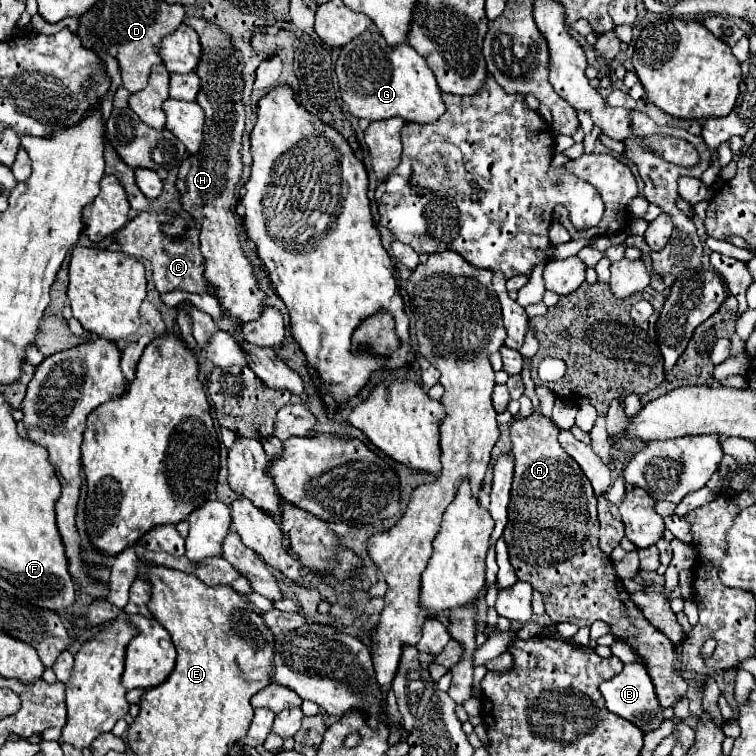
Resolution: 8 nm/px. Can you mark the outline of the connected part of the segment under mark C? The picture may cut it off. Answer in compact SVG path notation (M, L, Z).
M157 211L157 213L133 215L129 219L129 223L123 229L119 229L115 235L115 241L121 245L121 251L127 257L133 257L139 261L145 257L151 263L153 283L159 293L167 293L173 289L181 289L181 291L189 291L189 293L207 293L207 281L203 277L205 259L199 253L199 241L197 241L199 225L193 221L189 225L189 237L185 237L185 241L177 241L177 245L173 245L173 241L165 241L165 237L161 237L161 231L157 229L157 217L175 217L175 213Z

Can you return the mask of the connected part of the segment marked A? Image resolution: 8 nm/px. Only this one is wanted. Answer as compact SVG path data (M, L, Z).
M539 413L527 419L511 421L511 453L515 461L515 475L509 503L509 525L505 527L503 539L509 547L509 561L515 569L515 575L519 577L519 581L529 581L535 591L543 593L545 613L551 617L551 621L569 621L577 627L591 625L593 621L607 623L611 627L611 633L619 641L629 643L639 661L645 665L655 685L659 705L663 709L673 707L687 691L687 683L683 681L683 677L673 671L673 659L677 655L675 645L643 617L639 607L631 601L631 595L625 591L621 579L615 575L609 555L599 549L599 519L595 493L591 489L589 479L581 473L581 467L561 449L557 437L559 427Z

